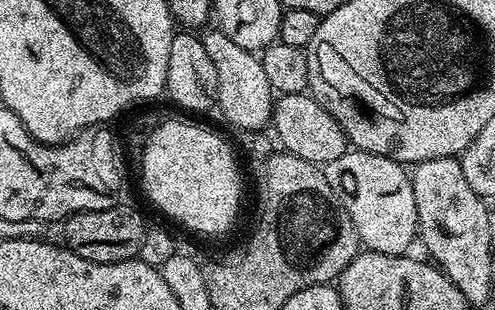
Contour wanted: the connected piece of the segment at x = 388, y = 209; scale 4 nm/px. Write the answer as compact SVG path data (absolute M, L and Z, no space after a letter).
M349 150L342 158L323 165L326 182L334 190L344 208L344 215L354 222L361 245L367 251L402 256L418 240L418 210L414 202L412 177L391 155Z

